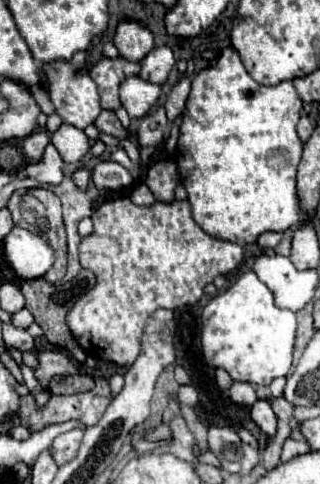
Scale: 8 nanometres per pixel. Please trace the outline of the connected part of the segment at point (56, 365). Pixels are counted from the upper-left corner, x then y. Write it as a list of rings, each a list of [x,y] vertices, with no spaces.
[[[44,350],[38,352],[38,364],[34,368],[34,376],[38,380],[38,384],[48,390],[48,382],[55,375],[72,375],[78,371],[77,363],[66,356],[64,352],[56,352],[56,350]]]

